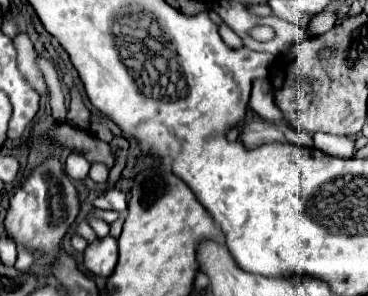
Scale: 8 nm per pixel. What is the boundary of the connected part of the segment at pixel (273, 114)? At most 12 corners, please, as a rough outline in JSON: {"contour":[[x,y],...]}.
{"contour":[[256,79],[250,107],[268,121],[282,119],[270,83]]}

